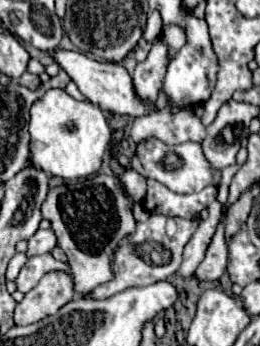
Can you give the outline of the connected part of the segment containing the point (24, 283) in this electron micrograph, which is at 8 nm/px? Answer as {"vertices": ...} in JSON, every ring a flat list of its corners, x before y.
{"vertices":[[45,253,41,257,31,257,27,261,27,265,21,269,21,273,17,277,17,289,23,293,31,291,39,283,39,279,49,271,63,271,63,273,71,275,71,269,67,263,61,263,61,261,53,259,51,253]]}

